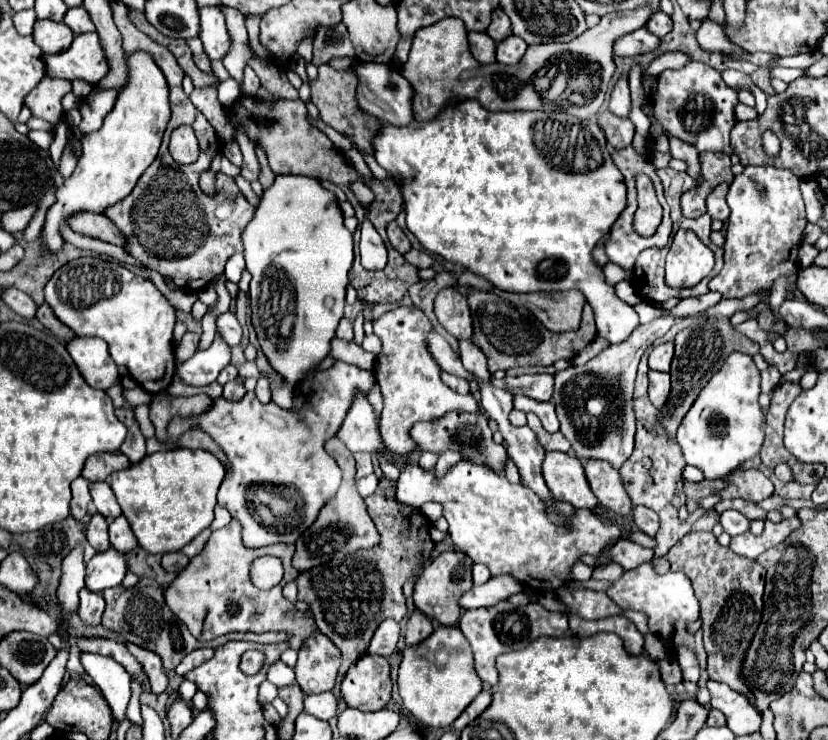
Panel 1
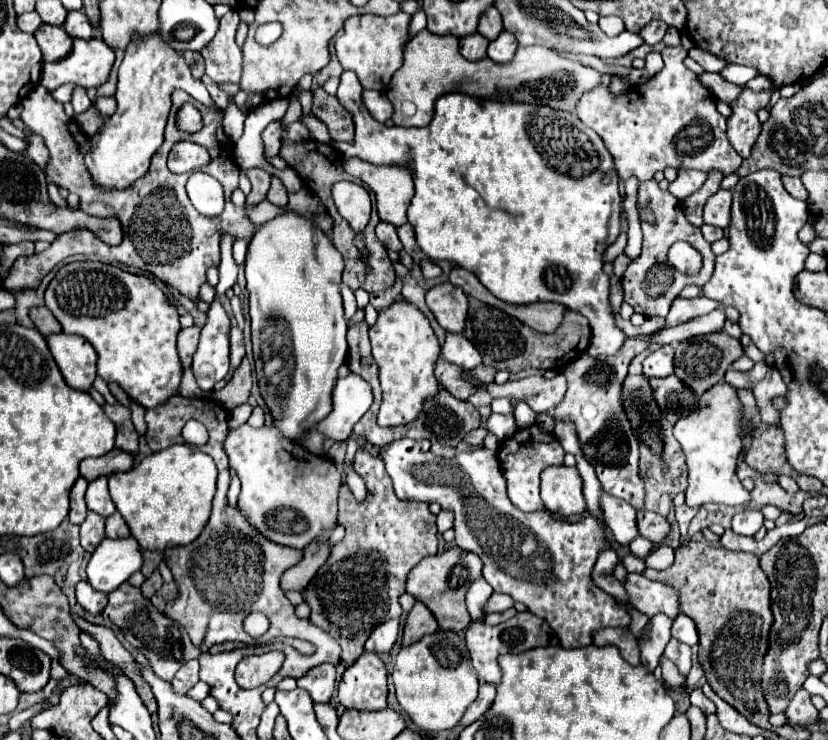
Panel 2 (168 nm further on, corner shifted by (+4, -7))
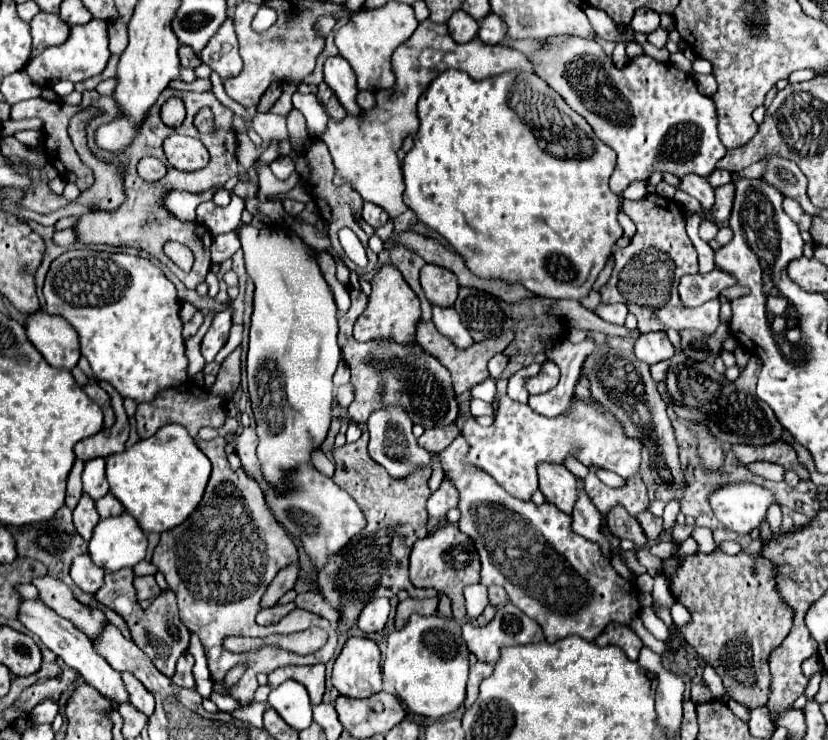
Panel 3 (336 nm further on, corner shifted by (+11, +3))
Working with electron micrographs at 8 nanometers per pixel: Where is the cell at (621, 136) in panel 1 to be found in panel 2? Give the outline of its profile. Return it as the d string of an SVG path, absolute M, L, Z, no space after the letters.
M683 46L665 48L665 68L647 84L631 86L619 98L613 98L609 88L599 84L579 100L577 116L603 138L621 180L637 176L643 182L667 166L703 172L715 168L723 174L731 174L741 164L743 158L729 146L725 118L717 112L713 94L699 82L699 76L685 66L685 58L687 50Z

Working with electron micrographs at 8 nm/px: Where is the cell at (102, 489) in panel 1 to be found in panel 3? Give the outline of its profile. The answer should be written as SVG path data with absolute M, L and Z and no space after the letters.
M92 458L86 462L84 472L82 472L82 482L84 482L84 492L88 492L94 500L102 498L104 494L108 494L108 482L106 482L106 474L104 474L104 458Z

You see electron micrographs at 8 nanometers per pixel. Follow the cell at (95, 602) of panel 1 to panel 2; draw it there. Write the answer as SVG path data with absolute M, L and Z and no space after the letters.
M85 580L79 582L77 586L77 602L93 616L101 614L103 608L107 606L107 596L105 594L99 594L97 590L91 590L91 586L87 586Z

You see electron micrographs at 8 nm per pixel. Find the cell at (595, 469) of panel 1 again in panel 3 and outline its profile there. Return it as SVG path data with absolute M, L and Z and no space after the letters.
M616 508L616 512L612 512L612 516L608 516L608 524L612 524L610 532L614 536L618 536L620 540L628 538L628 540L634 542L636 548L648 544L648 538L644 536L638 520L628 516L628 512L624 512L624 508Z

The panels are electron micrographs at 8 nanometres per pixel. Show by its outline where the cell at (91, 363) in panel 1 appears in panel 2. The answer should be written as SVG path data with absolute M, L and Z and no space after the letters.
M59 332L47 338L49 350L69 386L87 392L97 378L95 348L83 336Z

